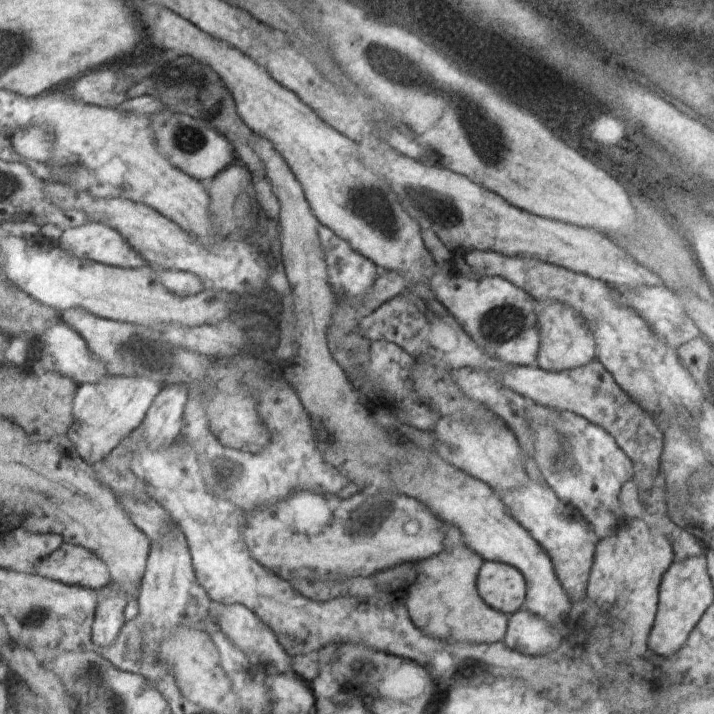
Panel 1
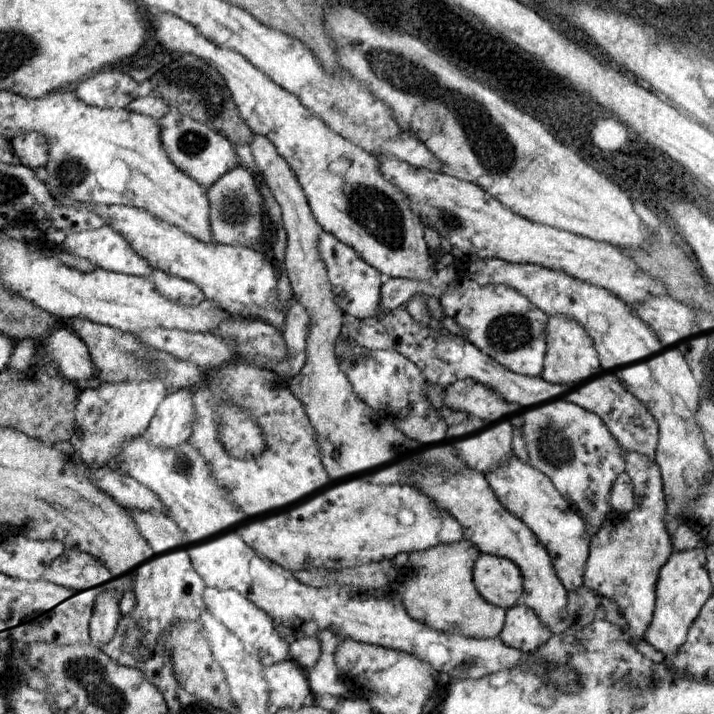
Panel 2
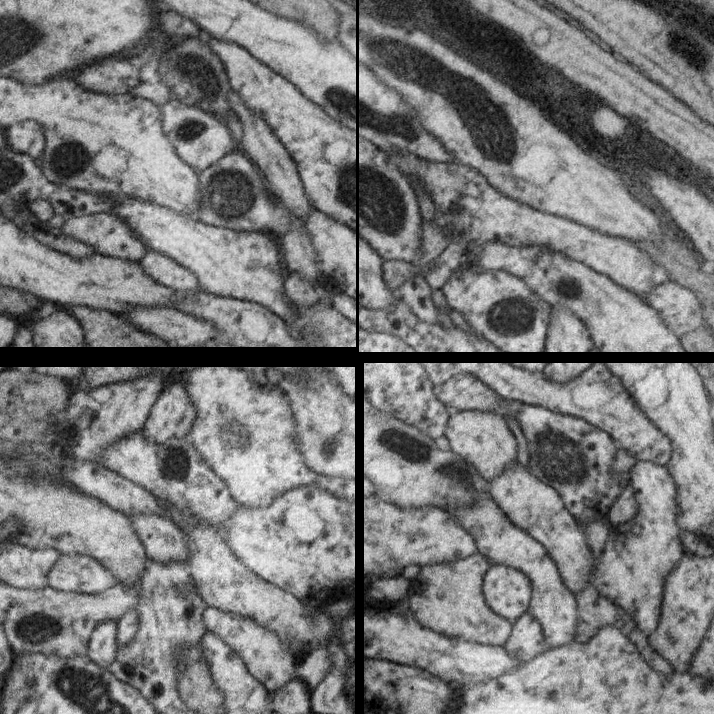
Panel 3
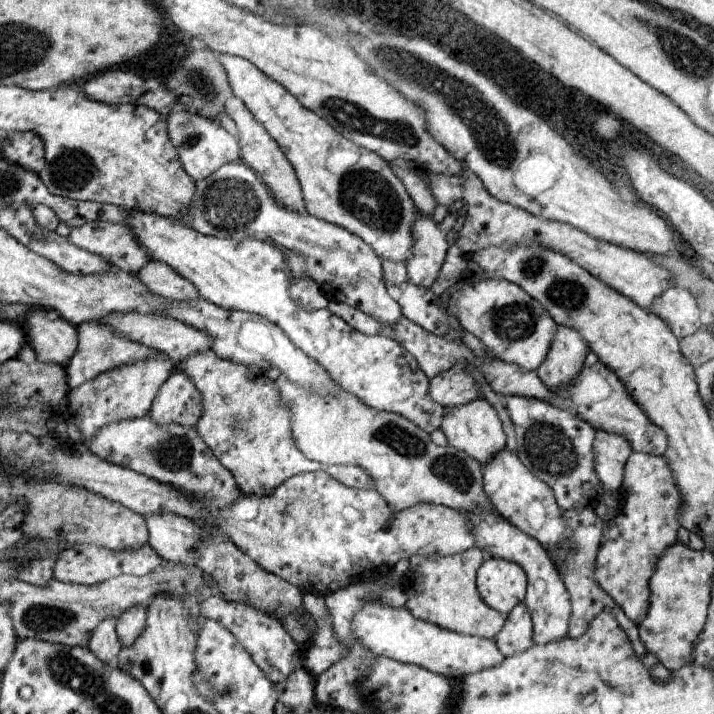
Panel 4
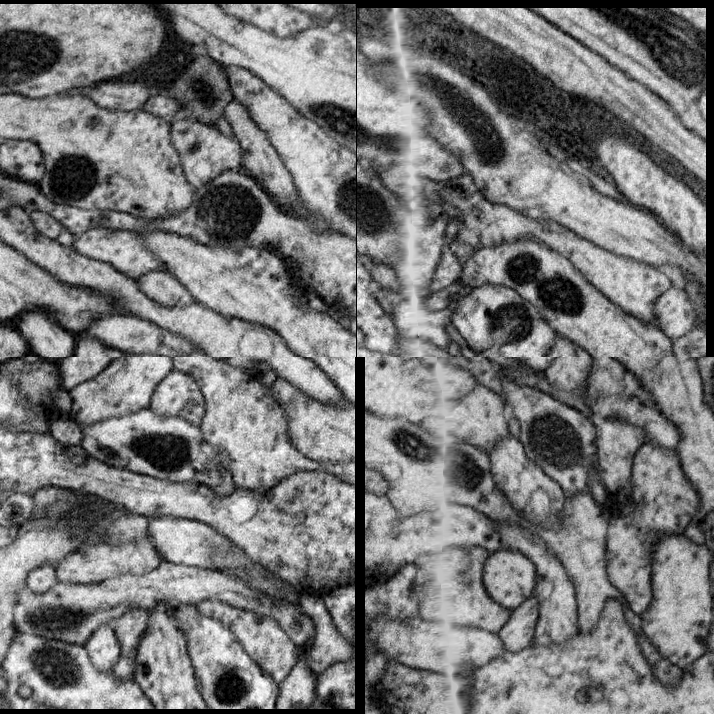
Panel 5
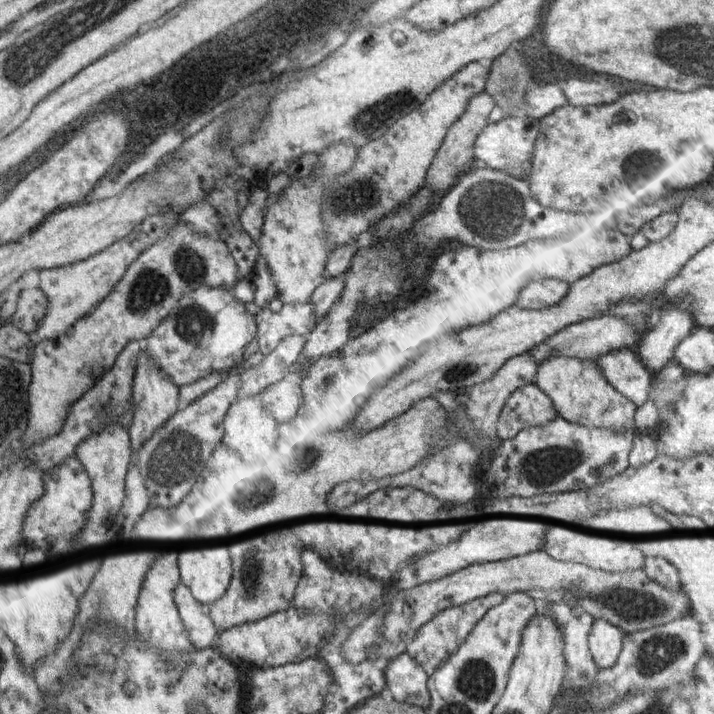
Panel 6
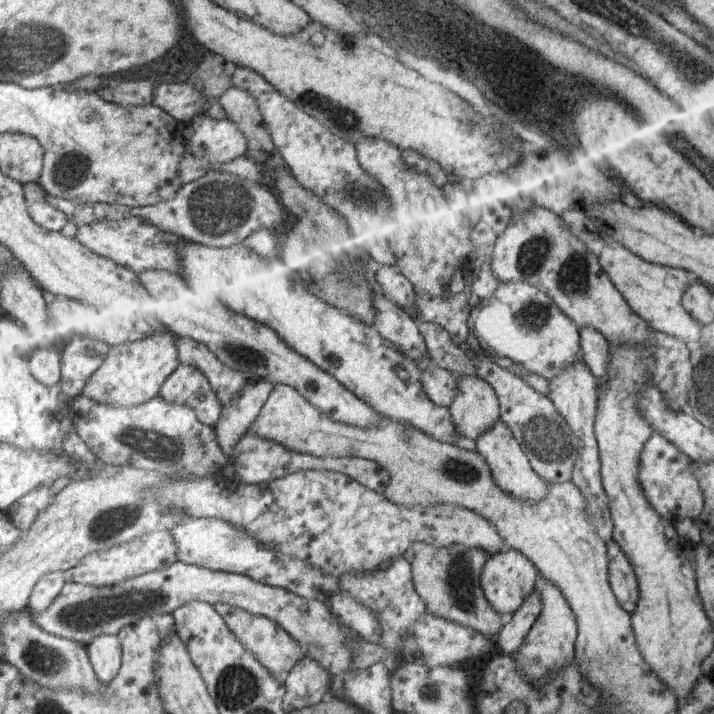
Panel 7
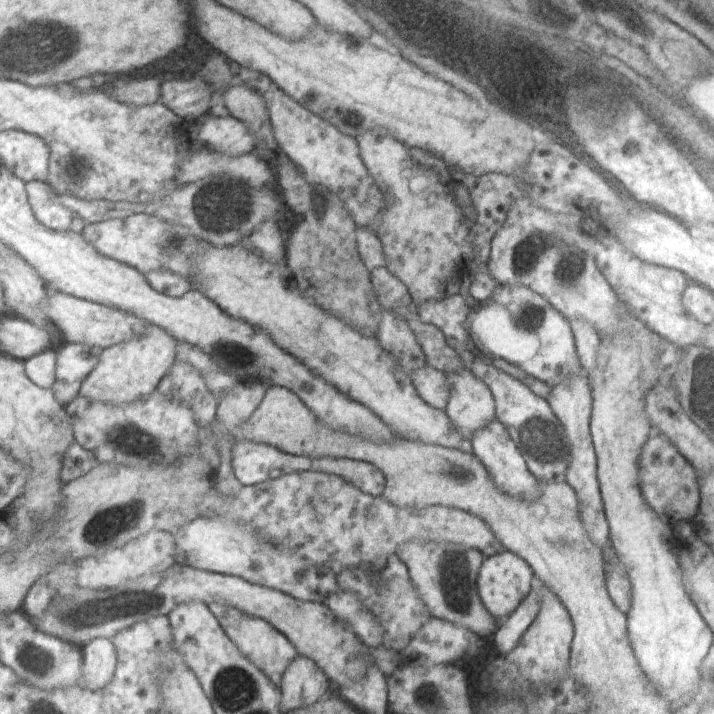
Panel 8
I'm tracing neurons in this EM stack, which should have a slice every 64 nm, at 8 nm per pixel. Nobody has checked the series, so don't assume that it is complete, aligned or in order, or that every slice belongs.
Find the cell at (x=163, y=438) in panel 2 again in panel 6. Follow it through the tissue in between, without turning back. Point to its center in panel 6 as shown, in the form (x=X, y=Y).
(x=528, y=407)

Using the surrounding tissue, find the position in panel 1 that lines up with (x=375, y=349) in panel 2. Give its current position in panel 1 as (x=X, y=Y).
(x=370, y=339)

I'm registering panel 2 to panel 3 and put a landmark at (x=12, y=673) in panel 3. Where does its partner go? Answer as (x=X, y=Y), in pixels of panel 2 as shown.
(x=13, y=658)

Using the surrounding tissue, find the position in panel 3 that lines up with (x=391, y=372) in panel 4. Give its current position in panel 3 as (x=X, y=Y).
(x=397, y=377)

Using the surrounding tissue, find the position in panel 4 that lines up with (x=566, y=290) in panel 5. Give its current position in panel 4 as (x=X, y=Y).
(x=575, y=287)

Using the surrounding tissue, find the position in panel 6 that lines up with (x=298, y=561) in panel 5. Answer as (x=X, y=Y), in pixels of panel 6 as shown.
(x=407, y=552)

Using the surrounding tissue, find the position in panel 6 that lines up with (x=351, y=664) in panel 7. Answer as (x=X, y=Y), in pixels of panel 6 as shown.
(x=360, y=660)

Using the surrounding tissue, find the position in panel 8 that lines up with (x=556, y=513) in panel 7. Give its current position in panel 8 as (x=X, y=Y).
(x=552, y=514)

